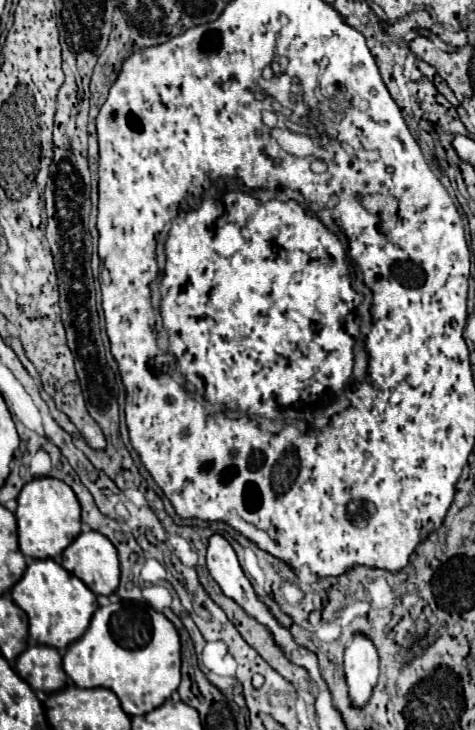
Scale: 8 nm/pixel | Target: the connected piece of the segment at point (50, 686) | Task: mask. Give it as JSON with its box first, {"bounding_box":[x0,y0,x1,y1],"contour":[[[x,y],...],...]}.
{"bounding_box":[16,645,68,693],"contour":[[[30,645],[16,659],[16,671],[32,689],[46,693],[62,689],[68,679],[62,669],[60,653],[46,645]]]}

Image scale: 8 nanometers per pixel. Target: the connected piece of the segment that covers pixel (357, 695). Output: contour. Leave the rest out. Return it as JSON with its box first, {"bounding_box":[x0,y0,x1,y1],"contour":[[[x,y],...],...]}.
{"bounding_box":[344,635,378,709],"contour":[[[356,635],[346,647],[344,673],[352,705],[364,709],[378,683],[378,653],[364,635]]]}

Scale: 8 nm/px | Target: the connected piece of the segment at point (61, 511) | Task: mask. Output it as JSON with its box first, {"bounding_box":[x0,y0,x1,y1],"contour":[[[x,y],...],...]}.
{"bounding_box":[18,477,80,559],"contour":[[[38,477],[26,483],[18,495],[18,545],[26,557],[50,559],[60,555],[80,533],[80,505],[74,491],[60,479]]]}

